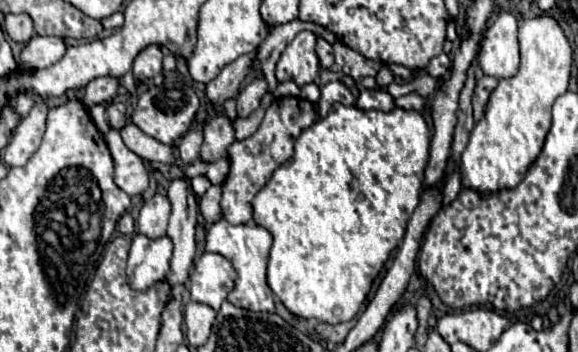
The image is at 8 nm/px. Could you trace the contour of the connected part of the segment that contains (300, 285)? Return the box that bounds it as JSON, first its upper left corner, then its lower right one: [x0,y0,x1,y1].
[253,105,431,323]

